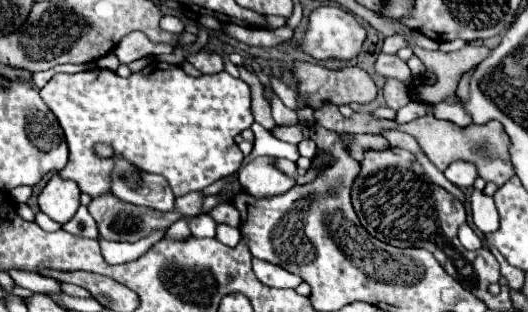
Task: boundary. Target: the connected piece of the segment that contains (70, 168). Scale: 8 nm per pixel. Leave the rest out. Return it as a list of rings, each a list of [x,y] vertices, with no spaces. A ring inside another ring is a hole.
[[[167,64],[167,68],[145,68],[131,74],[129,78],[123,78],[107,68],[91,68],[77,74],[55,74],[39,90],[39,96],[43,96],[43,102],[57,116],[69,144],[69,162],[59,172],[59,176],[63,180],[75,180],[81,192],[89,194],[91,198],[109,192],[111,172],[115,160],[119,158],[129,160],[137,168],[143,168],[143,172],[165,176],[175,196],[203,190],[239,168],[243,154],[239,146],[235,146],[233,138],[253,124],[249,86],[225,70],[193,78],[185,74],[181,66]],[[99,142],[105,142],[113,148],[111,158],[99,158],[95,154],[93,148]]]

